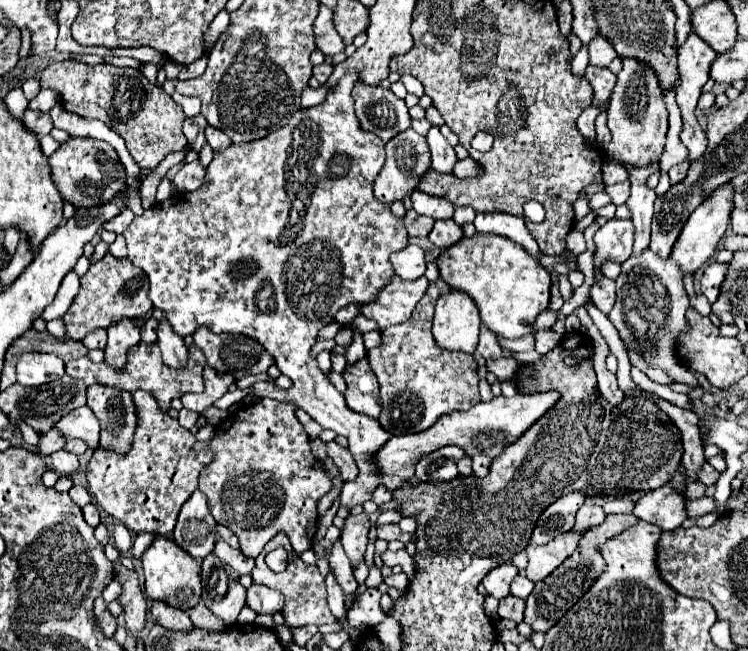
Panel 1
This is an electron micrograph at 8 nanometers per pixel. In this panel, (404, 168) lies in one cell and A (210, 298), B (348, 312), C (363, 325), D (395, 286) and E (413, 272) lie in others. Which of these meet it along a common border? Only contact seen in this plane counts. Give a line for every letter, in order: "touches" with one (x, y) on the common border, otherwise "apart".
A: touches (376, 176)
B: apart
C: apart
D: apart
E: apart

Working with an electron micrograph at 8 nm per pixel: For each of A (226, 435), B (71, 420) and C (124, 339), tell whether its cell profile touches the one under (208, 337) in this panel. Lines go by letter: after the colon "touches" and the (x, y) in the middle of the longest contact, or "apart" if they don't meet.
A: apart
B: apart
C: apart

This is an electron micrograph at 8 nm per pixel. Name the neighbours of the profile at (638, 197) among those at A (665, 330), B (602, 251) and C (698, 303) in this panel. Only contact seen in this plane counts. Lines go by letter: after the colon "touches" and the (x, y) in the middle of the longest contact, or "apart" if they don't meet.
A: touches (641, 253)
B: touches (633, 236)
C: apart

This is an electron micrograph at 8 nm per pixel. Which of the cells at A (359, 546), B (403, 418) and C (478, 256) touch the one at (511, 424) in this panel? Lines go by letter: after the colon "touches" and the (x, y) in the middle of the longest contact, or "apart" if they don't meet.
A: apart
B: touches (436, 420)
C: apart

